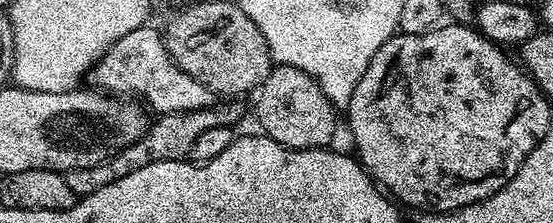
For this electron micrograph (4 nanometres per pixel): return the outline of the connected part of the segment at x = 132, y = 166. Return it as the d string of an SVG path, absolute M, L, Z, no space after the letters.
M226 100L223 102L226 102L223 106L215 104L203 110L189 110L155 117L147 125L146 134L140 136L140 140L136 140L136 144L128 144L128 148L116 152L116 156L112 156L106 162L96 164L92 168L76 168L65 171L68 188L72 188L72 192L79 196L100 192L100 188L108 188L108 184L120 180L120 176L128 176L132 172L136 172L136 168L148 168L148 164L156 164L164 160L185 159L189 155L192 144L196 144L196 139L203 132L208 132L208 128L233 127L234 122L241 120L242 106L238 103L241 101Z

